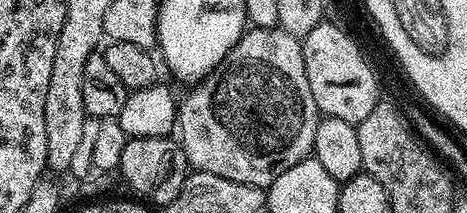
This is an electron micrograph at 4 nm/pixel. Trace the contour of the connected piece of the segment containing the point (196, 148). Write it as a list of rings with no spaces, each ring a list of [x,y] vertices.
[[[279,26],[247,30],[217,69],[191,91],[194,92],[186,100],[181,100],[176,135],[186,162],[194,171],[211,171],[228,181],[269,189],[280,173],[292,169],[292,165],[313,152],[320,112],[316,101],[312,101],[312,89],[308,89],[299,36],[290,35]]]

